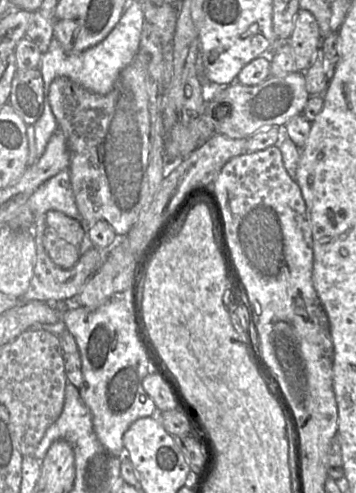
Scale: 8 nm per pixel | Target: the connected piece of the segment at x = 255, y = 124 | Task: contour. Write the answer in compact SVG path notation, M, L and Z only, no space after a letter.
M292 72L286 76L271 76L258 85L246 86L233 82L228 86L214 86L208 93L208 102L227 104L228 115L214 121L214 133L232 139L247 139L258 131L272 127L284 127L288 121L301 115L310 97L306 89L304 72Z

